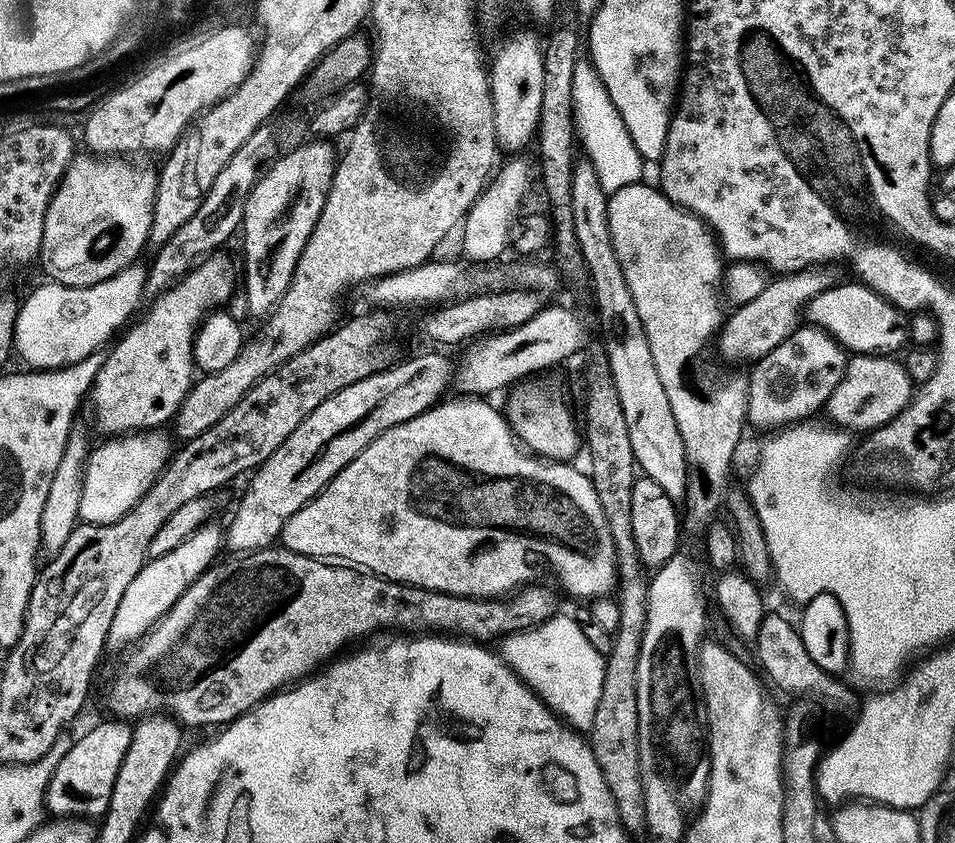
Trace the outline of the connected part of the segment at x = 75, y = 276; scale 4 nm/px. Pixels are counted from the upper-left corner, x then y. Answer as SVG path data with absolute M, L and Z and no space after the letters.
M92 154L77 155L64 171L63 178L53 192L40 243L38 264L44 267L49 281L66 287L86 288L110 279L136 261L136 255L149 241L148 230L152 225L152 202L156 197L157 173L144 168L131 168L124 158L97 158Z

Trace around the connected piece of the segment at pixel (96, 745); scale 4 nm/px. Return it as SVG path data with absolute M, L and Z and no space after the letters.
M110 718L106 724L96 724L85 736L74 739L68 752L56 764L48 784L46 808L56 818L96 818L108 811L114 782L120 773L126 752L132 742L132 728L127 723Z

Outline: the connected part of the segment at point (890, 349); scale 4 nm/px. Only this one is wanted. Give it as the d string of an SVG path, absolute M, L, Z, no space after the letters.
M836 282L832 287L822 290L822 294L818 294L806 306L807 323L813 328L829 332L841 348L852 354L887 357L889 354L896 354L896 351L899 353L908 340L905 313L874 289L867 288L864 283L855 283Z

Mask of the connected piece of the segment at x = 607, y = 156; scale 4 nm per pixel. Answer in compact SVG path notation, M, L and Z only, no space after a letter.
M577 70L573 74L572 116L575 135L584 143L584 152L592 159L591 171L600 180L601 190L611 194L622 186L637 183L641 179L642 161L617 108L610 102L608 92L600 83L595 71Z

